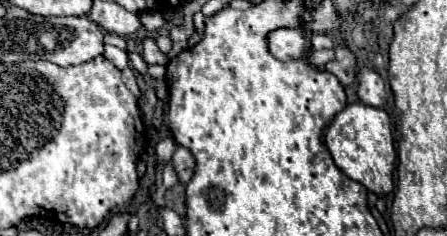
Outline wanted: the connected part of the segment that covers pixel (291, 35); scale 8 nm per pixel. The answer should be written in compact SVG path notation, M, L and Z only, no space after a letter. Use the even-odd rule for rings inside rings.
M277 28L269 32L267 46L277 60L303 58L309 52L309 44L301 28Z

